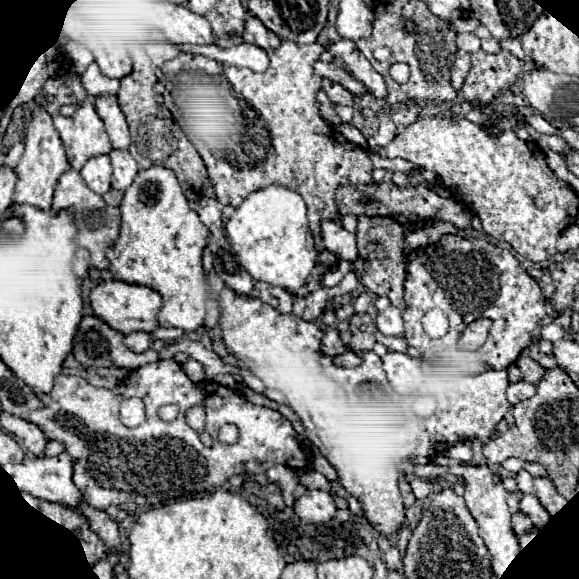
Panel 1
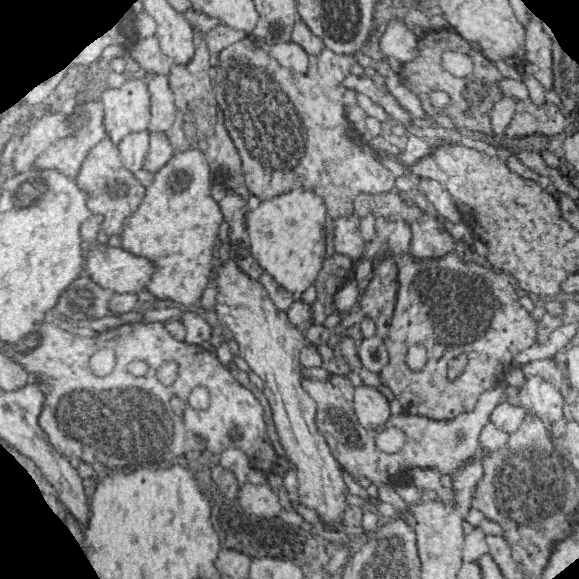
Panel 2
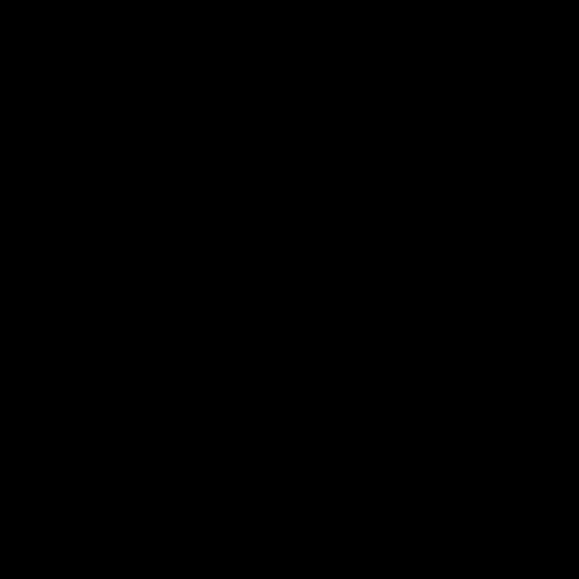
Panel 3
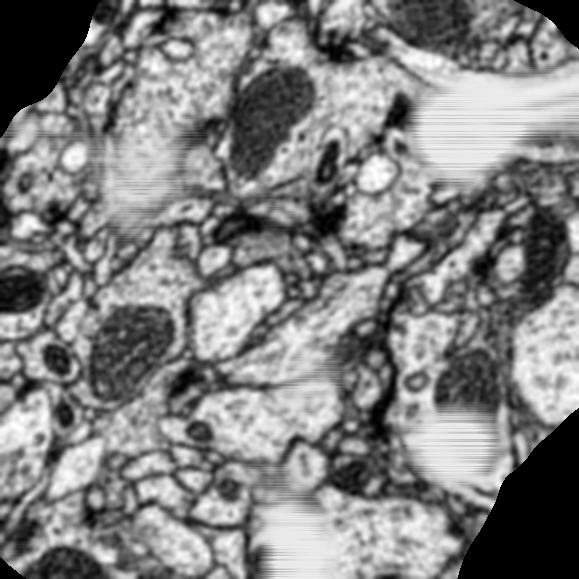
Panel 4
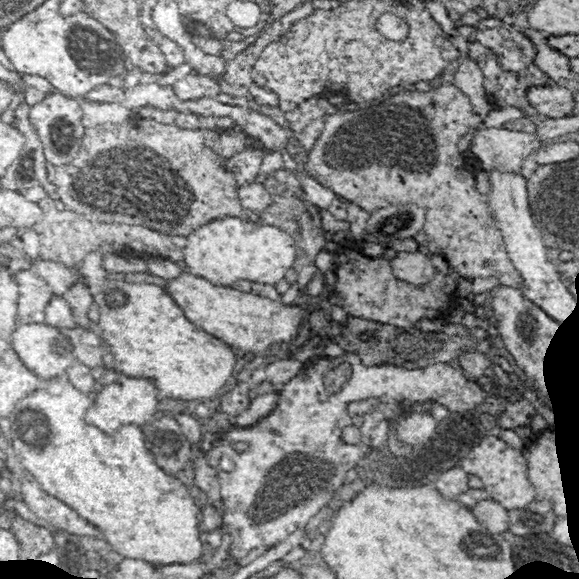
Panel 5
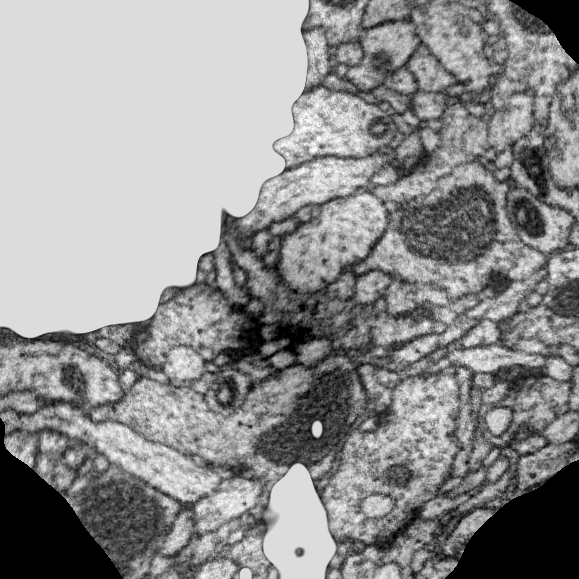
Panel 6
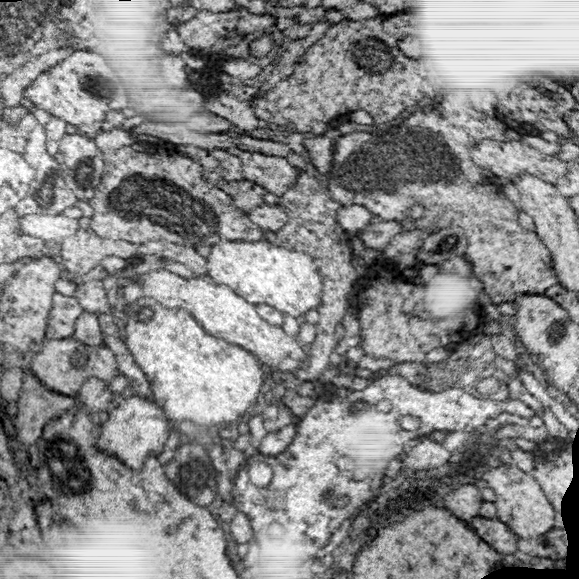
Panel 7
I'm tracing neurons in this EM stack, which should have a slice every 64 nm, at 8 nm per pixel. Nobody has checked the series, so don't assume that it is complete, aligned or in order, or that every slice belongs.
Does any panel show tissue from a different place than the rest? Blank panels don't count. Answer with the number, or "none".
none

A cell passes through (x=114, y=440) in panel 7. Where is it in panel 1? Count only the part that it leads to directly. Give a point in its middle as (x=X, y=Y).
(x=126, y=308)

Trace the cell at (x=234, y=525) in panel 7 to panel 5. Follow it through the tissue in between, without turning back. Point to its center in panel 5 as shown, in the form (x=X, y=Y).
(x=210, y=519)

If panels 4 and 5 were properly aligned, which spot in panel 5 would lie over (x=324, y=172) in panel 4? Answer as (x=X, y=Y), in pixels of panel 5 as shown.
(x=381, y=226)

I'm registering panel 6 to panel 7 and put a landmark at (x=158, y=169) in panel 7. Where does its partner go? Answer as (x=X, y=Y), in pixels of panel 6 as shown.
(x=476, y=264)

